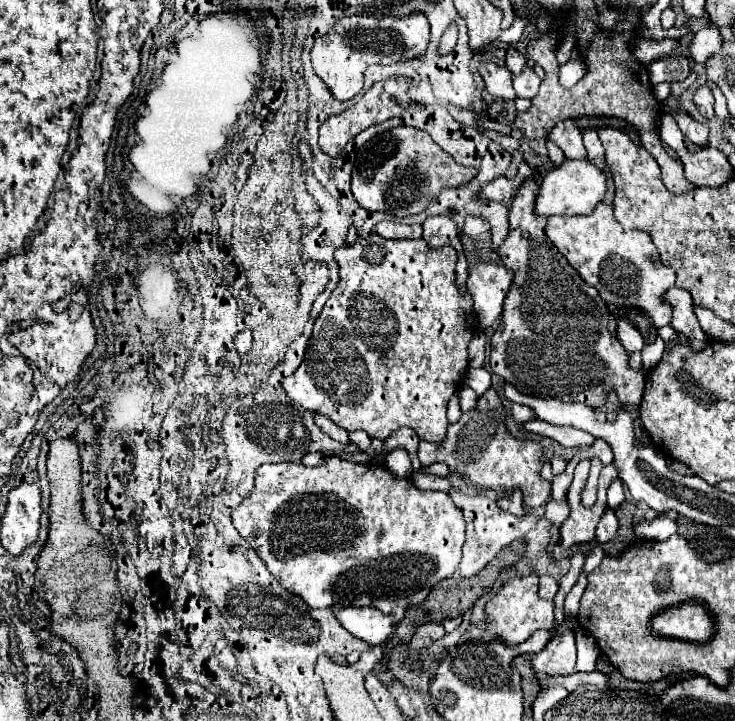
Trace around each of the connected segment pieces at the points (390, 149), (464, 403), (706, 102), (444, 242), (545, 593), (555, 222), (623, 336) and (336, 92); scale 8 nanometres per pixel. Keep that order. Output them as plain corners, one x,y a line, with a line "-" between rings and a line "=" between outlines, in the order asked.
398,126
376,134
360,148
352,170
352,194
368,212
386,212
406,218
420,214
444,188
456,188
470,182
474,176
474,168
456,164
428,132
412,126
=
464,386
464,388
460,388
460,406
462,406
462,410
464,412
468,412
468,410
472,410
472,408
476,408
476,394
474,394
474,390
472,388
468,388
468,386
=
706,84
696,90
692,102
696,104
698,112
700,112
704,118
708,118
708,120
714,118
714,96
712,96
712,90
710,90
=
428,218
422,224
424,232
422,238
426,240
428,248
440,248
440,246
452,246
460,252
460,238
456,232
456,224
452,224
452,220
448,218
=
542,576
542,578
540,578
540,596
542,596
542,598
552,600
552,598
556,596
558,588
560,588
560,582
558,582
556,578
552,576
=
600,202
590,216
552,216
548,218
545,234
580,276
598,288
604,302
620,308
640,308
652,318
656,328
670,324
672,308
662,300
662,294
674,286
674,272
658,262
656,248
648,234
620,226
612,206
=
620,318
620,320
618,320
618,338
620,338
620,342
624,344
624,348
626,348
630,354
642,350
642,346
644,346
644,340
642,340
640,332
638,332
636,326
634,326
630,320
626,320
626,318
=
368,14
338,20
324,36
318,36
312,46
312,68
328,86
338,102
354,98
362,90
362,76
370,64
394,64
424,54
430,38
430,26
424,14
406,18

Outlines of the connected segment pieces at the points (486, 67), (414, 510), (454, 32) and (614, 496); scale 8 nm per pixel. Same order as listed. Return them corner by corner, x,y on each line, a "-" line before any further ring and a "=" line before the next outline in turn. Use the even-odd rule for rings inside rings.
484,60
478,66
478,72
484,78
486,90
492,98
500,98
504,102
516,98
516,94
512,90
512,74
510,74
508,68
502,68
492,60
=
326,456
324,464
320,466
302,466
298,462
282,462
282,464
262,464
256,468
254,476
254,490
248,498
242,500
242,504
232,512
232,524
238,530
238,534
248,540
250,546
256,546
256,554
264,560
266,568
276,576
282,588
286,588
290,594
304,600
310,608
328,608
328,606
370,606
378,608
384,614
392,614
396,608
408,610
410,606
420,606
422,600
430,594
432,586
438,584
444,578
450,578
460,564
462,558
462,546
464,546
464,530
466,522
462,518
462,512
456,508
452,498
446,492
434,492
434,490
420,490
416,488
408,478
394,476
388,468
382,464
354,464
348,460
340,460
338,456
=
452,22
452,24
446,28
446,32
442,34
442,38
440,38
438,54
440,54
440,56
444,56
444,54
452,52
452,48
456,46
456,40
458,40
458,26
=
614,480
612,486
608,488
608,508
618,510
624,502
624,488
622,488
622,480

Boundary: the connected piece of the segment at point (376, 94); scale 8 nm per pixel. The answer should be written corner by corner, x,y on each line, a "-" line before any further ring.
392,78
392,80
384,80
384,82
372,84
372,86
362,94
362,98
360,98
354,106
350,106
348,110
344,110
344,112
338,114
338,116
328,118
328,120
320,126
320,138
318,138
320,150
326,152
328,156
336,158
336,156
342,152
342,148
344,148
356,134
360,134
362,130
366,130
366,128
370,128
370,126
376,126
376,124
382,124
384,120
388,120
388,118
392,118
392,116
400,116
400,114
406,110
406,106
410,104
410,98
406,96
406,92
408,92
408,84
406,84
404,80
400,80
400,78

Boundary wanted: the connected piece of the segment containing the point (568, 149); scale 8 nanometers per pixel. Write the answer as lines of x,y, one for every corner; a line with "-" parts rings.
572,119
558,122
552,129
548,138
560,146
564,156
572,159
586,158
586,148
583,144
583,131

